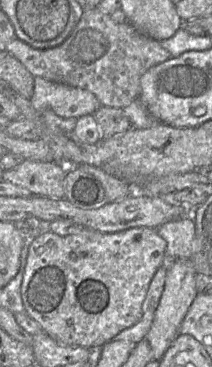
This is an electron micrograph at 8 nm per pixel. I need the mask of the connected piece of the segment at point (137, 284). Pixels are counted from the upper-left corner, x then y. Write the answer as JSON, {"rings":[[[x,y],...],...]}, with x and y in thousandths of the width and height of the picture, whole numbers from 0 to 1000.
{"rings":[[[632,619],[557,632],[476,632],[425,621],[396,621],[363,638],[283,643],[241,629],[212,629],[175,643],[137,670],[137,689],[99,774],[99,807],[113,828],[113,850],[170,872],[198,899],[274,935],[321,943],[382,943],[415,951],[472,951],[491,937],[528,926],[571,902],[642,883],[675,853],[675,826],[736,738],[759,725],[788,725],[783,703],[788,659],[745,638],[741,624],[698,619]]]}

